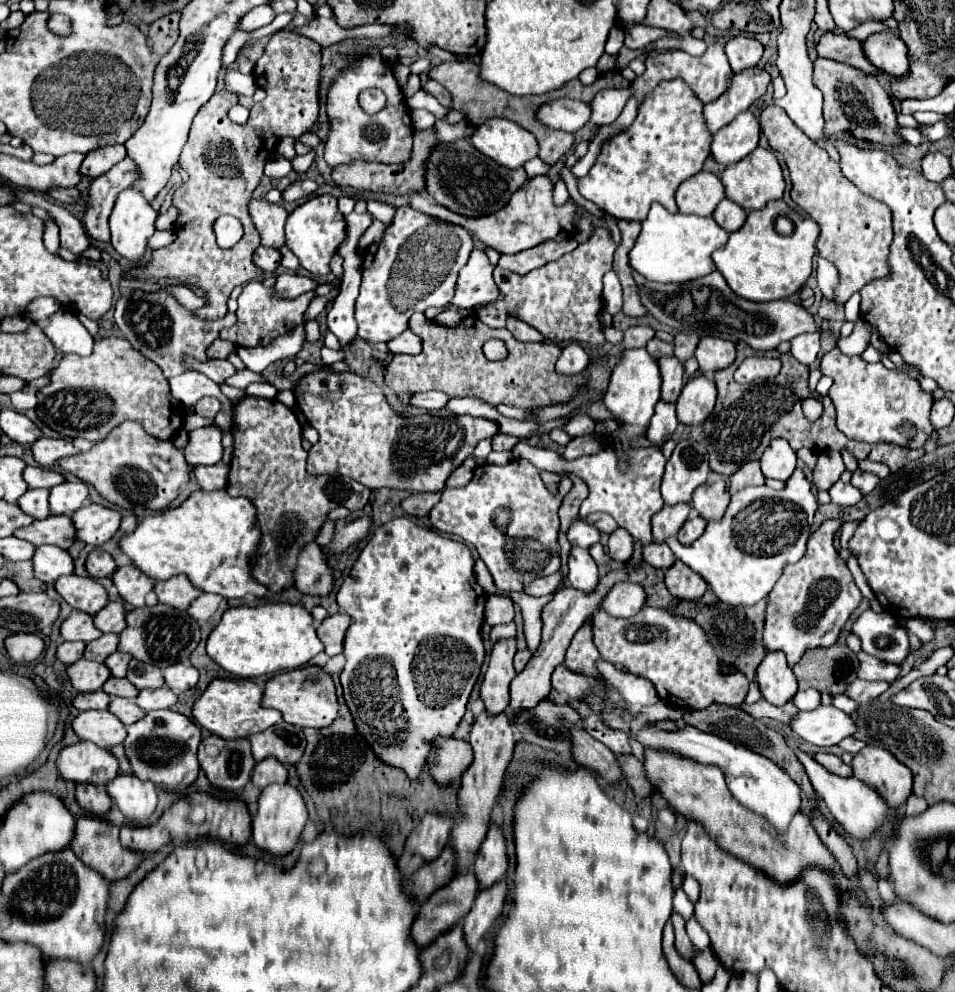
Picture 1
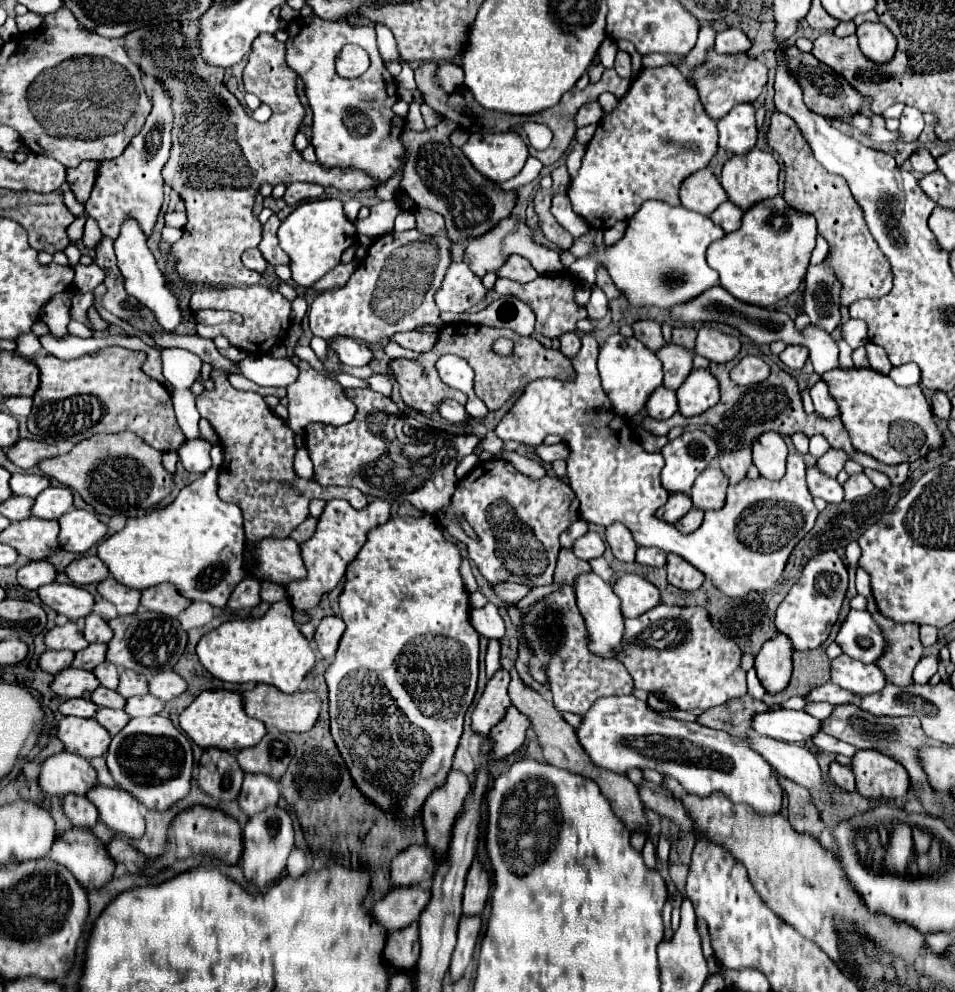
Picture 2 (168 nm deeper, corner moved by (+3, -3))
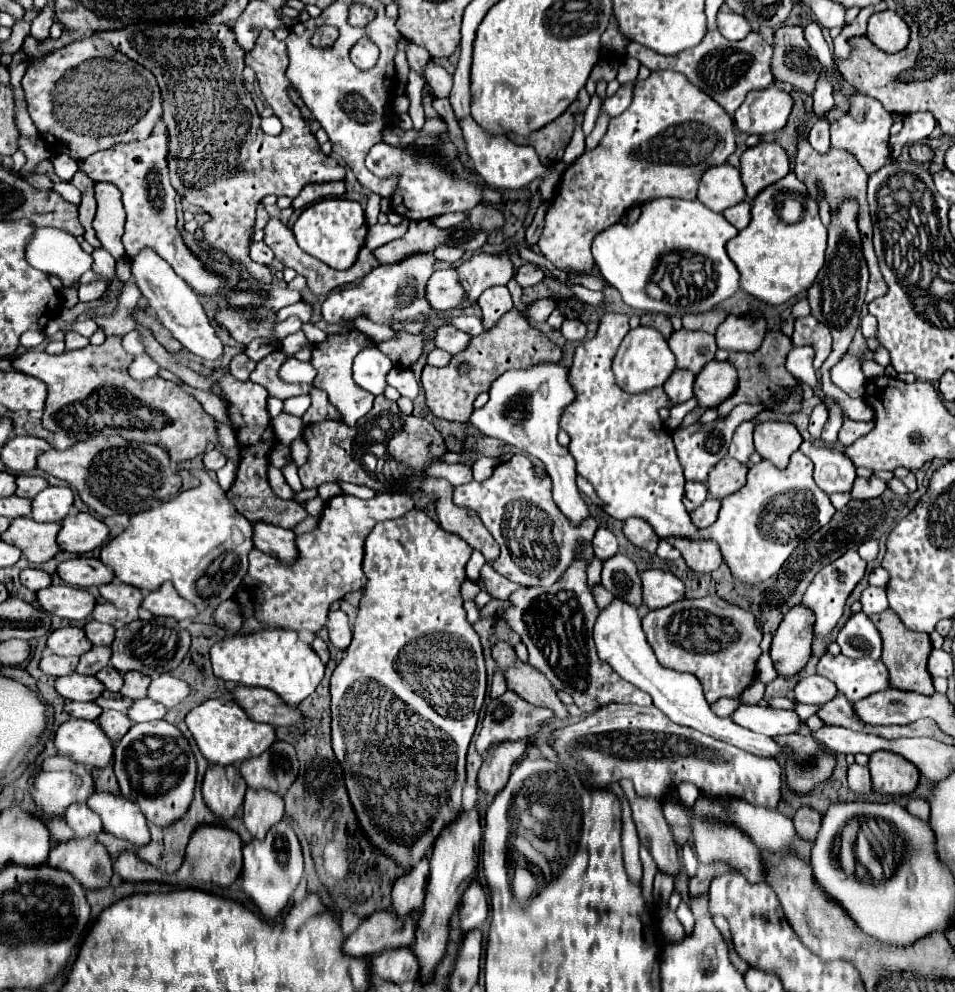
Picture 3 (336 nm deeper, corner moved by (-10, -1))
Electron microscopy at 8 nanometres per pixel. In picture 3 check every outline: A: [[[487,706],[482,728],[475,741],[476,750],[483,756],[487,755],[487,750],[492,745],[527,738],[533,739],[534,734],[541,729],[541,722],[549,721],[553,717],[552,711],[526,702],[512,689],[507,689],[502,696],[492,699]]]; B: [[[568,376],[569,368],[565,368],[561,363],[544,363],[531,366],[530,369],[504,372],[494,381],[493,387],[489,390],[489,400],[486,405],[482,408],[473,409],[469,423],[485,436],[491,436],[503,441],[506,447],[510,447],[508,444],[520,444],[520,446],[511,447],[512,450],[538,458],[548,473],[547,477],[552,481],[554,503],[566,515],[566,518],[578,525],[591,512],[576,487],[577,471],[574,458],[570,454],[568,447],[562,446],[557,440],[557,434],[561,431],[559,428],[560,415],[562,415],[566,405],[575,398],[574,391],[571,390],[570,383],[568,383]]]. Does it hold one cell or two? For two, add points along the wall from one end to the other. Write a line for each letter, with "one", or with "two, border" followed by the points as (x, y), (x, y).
A: one
B: one

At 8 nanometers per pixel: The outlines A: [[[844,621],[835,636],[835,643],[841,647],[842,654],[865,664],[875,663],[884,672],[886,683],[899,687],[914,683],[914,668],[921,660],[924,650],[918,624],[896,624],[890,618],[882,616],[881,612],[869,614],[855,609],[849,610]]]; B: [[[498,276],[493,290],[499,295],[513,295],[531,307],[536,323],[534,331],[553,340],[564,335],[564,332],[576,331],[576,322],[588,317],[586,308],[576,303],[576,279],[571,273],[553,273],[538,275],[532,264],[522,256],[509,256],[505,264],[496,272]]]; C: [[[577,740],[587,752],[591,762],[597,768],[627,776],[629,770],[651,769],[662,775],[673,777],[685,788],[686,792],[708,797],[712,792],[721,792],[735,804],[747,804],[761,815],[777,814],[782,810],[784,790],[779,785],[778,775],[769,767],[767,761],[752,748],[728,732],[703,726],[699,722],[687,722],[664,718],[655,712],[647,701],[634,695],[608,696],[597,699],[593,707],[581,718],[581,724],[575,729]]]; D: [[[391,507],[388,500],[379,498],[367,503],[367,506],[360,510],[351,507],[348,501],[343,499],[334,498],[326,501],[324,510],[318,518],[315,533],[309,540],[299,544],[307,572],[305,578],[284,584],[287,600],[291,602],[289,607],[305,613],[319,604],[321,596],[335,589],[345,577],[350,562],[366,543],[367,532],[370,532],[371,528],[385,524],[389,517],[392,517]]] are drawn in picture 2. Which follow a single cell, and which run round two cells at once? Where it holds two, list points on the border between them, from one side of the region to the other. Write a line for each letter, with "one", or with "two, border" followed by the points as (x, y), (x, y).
A: two, border (872, 614), (872, 619), (880, 630), (884, 642), (883, 651), (875, 662)
B: two, border (538, 277), (527, 282), (513, 281), (504, 277), (498, 278)
C: one
D: one

